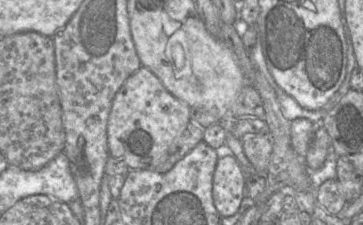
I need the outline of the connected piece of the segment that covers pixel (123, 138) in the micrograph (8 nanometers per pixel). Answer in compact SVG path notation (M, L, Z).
M141 66L113 99L107 124L110 156L123 160L130 170L152 169L163 160L189 121L190 107L174 97L150 69Z

